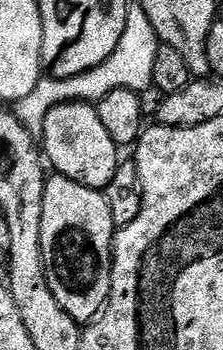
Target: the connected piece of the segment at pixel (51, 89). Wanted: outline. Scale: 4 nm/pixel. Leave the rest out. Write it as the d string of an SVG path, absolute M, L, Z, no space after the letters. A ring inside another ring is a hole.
M128 21L124 25L120 45L116 45L116 49L112 49L110 56L91 71L85 71L76 77L60 77L59 79L43 77L39 79L36 89L32 89L32 93L28 93L28 97L18 100L16 104L18 120L26 126L26 130L31 135L38 137L41 136L44 129L44 117L48 117L48 113L52 113L52 109L56 109L56 105L65 103L97 105L101 99L108 97L108 93L112 93L112 89L142 92L153 87L152 68L156 62L156 49L160 44L157 35L145 34L134 35L134 23Z

